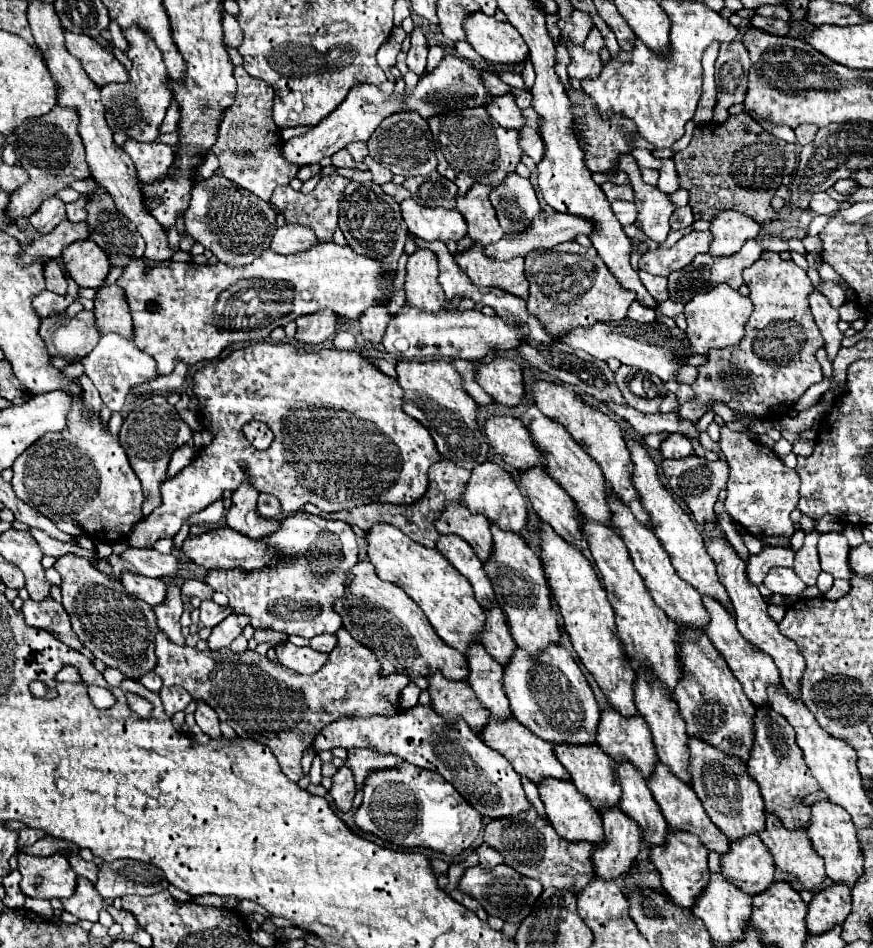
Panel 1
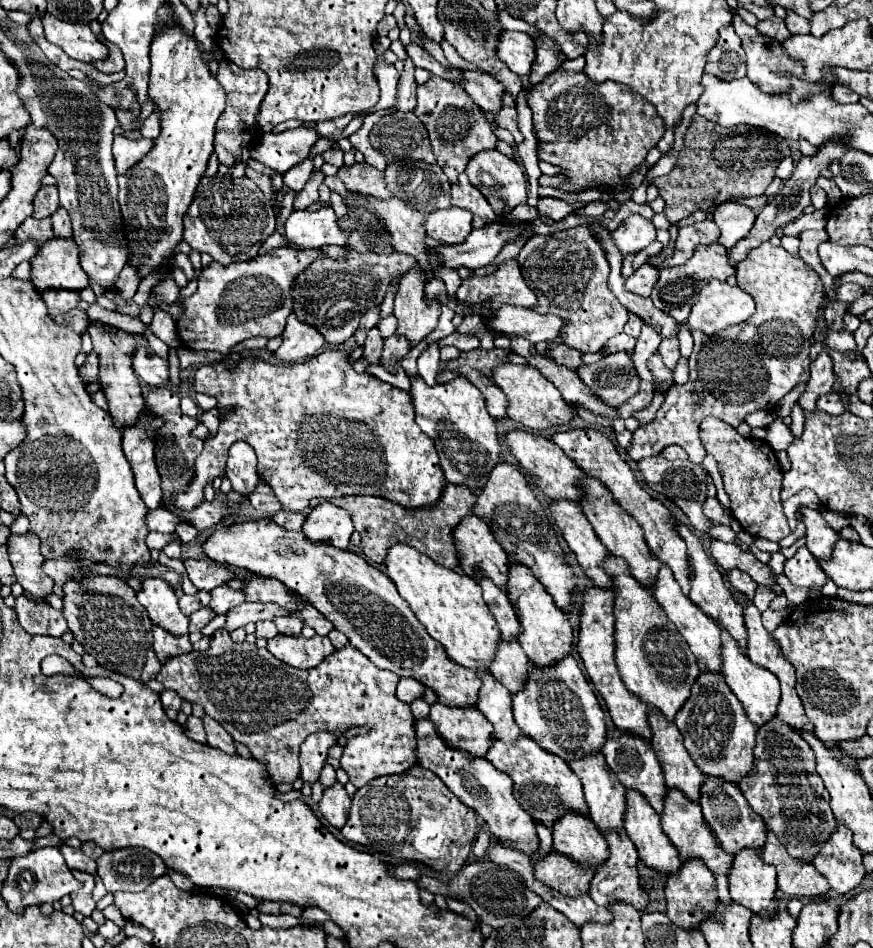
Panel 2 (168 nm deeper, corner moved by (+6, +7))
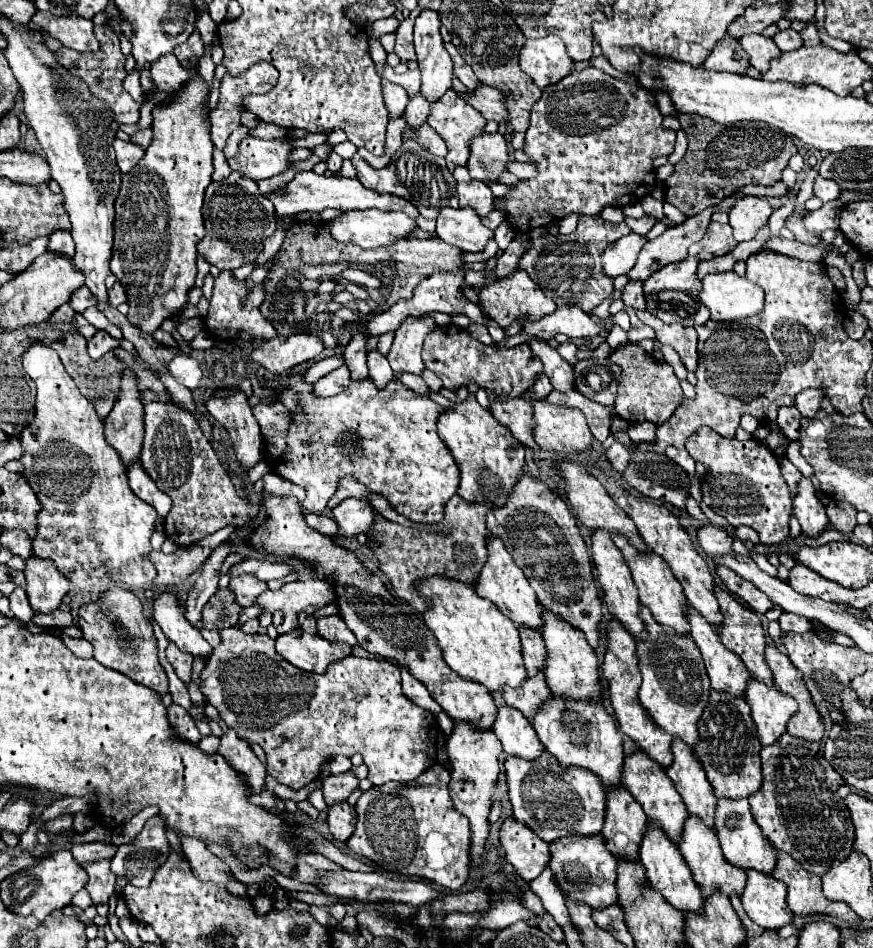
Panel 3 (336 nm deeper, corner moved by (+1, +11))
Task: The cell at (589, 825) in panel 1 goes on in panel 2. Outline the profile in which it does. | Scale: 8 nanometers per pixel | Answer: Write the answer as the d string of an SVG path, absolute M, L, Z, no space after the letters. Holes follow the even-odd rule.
M568 811L552 827L554 851L572 857L582 865L596 867L608 859L608 845L596 823L576 811Z

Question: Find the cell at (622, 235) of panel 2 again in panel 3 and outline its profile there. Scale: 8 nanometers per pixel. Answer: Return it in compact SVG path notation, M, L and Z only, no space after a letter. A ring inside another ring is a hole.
M631 233L631 235L625 235L625 237L617 239L613 245L609 245L601 255L603 273L607 277L615 279L615 277L625 275L627 271L631 271L641 247L645 245L645 241L647 239L643 235Z

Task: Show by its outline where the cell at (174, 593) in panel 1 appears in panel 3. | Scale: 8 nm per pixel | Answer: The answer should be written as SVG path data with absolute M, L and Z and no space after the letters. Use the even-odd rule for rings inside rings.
M169 643L169 647L167 647L167 659L169 659L169 663L173 665L177 677L179 677L185 685L189 685L189 681L191 681L191 663L193 663L193 657L191 657L191 655L185 655L185 653L179 651L173 643Z

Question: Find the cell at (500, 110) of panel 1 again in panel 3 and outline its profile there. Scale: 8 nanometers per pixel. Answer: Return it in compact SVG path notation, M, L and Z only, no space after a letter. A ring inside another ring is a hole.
M445 41L445 49L447 49L447 53L449 53L451 59L453 59L453 77L457 77L467 89L475 89L475 87L479 85L479 79L475 77L473 69L463 61L463 57L459 55L459 51L455 49L453 43Z

